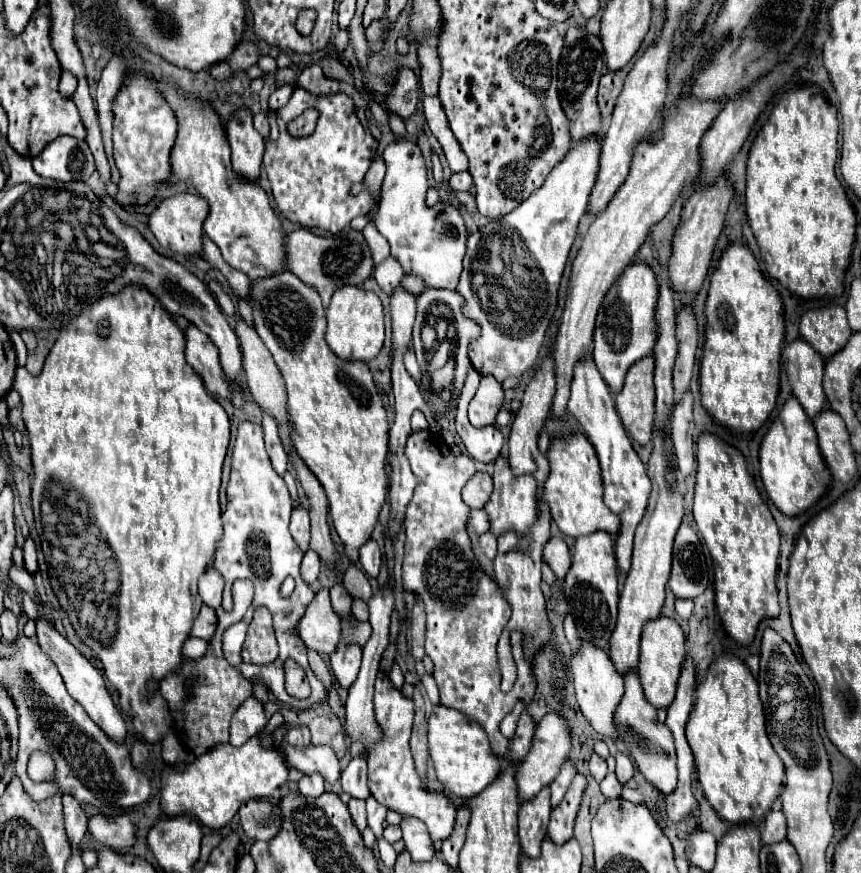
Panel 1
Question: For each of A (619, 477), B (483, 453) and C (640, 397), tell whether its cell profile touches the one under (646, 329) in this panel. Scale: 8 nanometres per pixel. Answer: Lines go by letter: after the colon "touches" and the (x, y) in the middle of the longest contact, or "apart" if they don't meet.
A: touches (600, 373)
B: apart
C: touches (627, 372)

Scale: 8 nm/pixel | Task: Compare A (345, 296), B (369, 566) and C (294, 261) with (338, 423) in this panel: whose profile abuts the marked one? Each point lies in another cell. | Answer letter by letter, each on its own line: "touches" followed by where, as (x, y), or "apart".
A: touches (330, 347)
B: touches (360, 547)
C: touches (308, 284)

